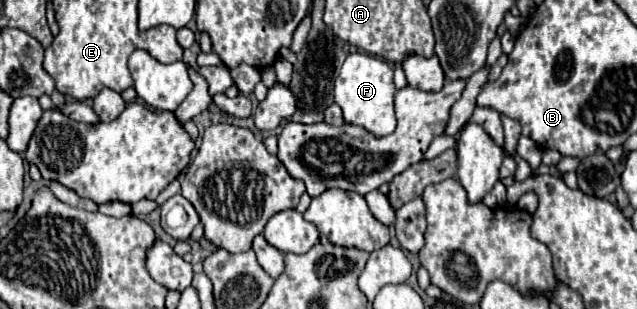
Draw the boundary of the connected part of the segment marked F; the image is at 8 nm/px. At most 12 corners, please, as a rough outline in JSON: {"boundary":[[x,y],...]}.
{"boundary":[[346,57],[334,85],[344,121],[376,137],[396,129],[394,69]]}

